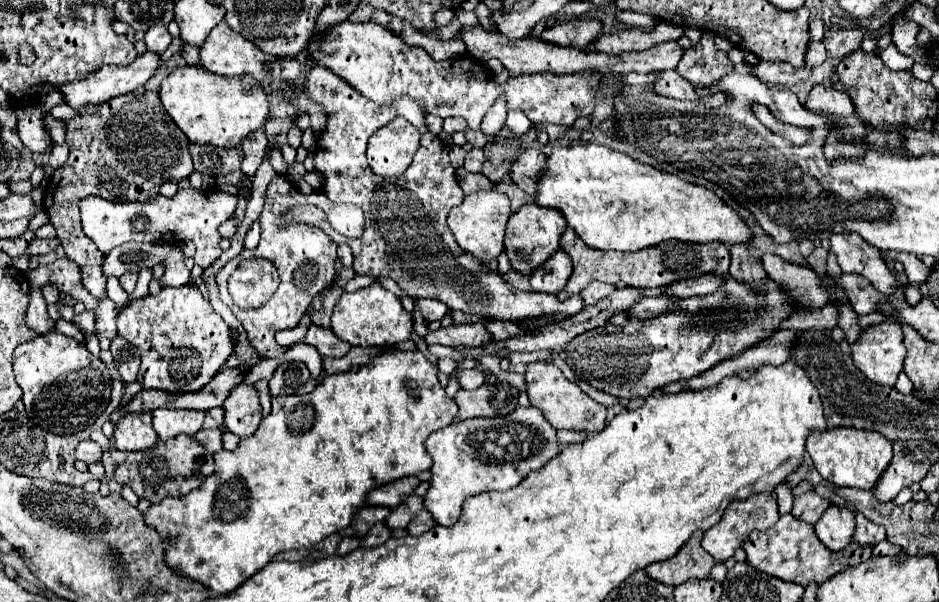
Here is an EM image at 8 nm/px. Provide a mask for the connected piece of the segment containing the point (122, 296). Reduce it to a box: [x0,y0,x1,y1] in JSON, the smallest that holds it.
[105,284,129,306]

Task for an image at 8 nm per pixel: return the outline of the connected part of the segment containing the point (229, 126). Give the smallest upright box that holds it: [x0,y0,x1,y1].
[159,66,271,148]

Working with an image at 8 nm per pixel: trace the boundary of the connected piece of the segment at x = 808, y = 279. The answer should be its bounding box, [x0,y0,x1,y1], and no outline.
[761,254,827,308]

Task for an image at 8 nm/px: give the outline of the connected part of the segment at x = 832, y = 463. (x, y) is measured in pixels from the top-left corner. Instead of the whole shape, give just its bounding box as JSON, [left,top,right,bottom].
[807,428,893,490]

